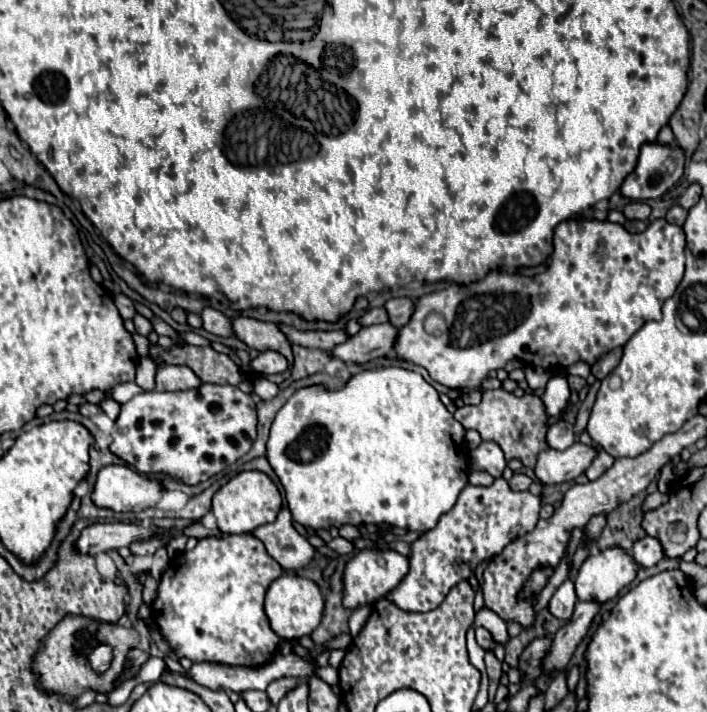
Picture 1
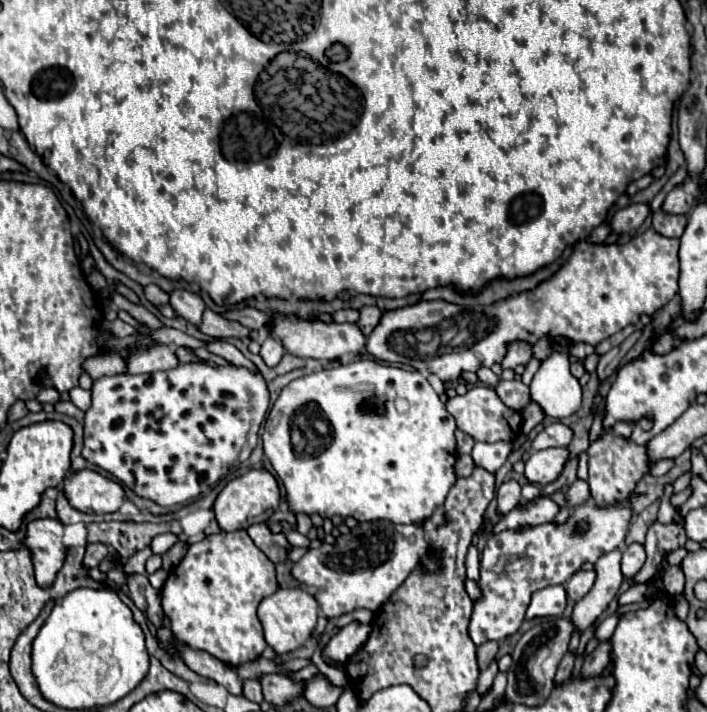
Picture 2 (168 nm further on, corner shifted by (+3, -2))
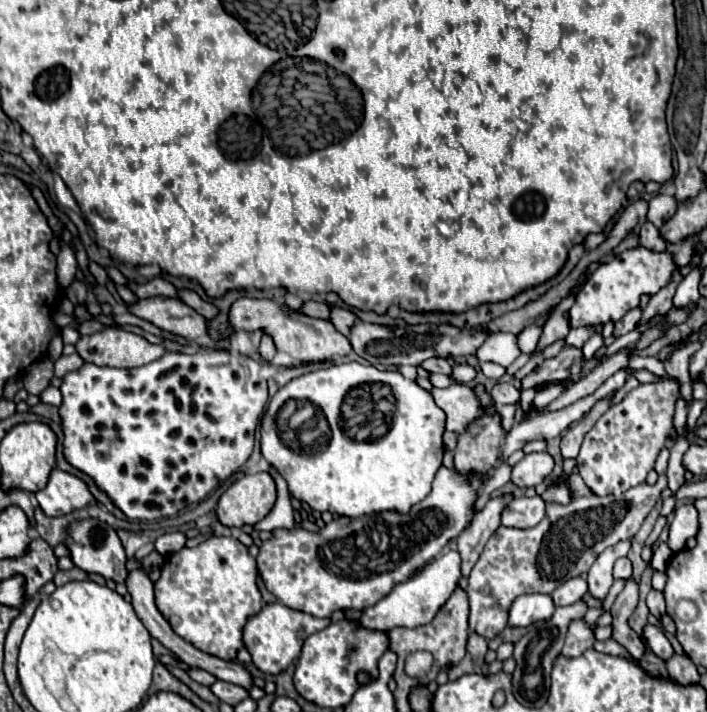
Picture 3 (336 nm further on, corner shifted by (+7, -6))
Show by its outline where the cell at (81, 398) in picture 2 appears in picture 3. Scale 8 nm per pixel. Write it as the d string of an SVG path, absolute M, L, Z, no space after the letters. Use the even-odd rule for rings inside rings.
M48 386L42 394L40 394L40 402L44 404L54 404L54 406L60 406L62 402L62 396L60 396L60 390L56 386Z

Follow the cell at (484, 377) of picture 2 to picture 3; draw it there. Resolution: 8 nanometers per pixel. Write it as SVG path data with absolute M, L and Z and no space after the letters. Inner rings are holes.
M454 366L452 374L450 374L450 378L460 384L470 384L474 380L474 376L476 376L476 370L470 366Z

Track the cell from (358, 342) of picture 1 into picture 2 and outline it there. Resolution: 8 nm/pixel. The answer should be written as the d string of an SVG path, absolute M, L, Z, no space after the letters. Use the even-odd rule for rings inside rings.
M274 316L274 336L290 354L314 360L340 360L346 354L360 356L366 350L366 336L356 324L324 324L322 320L298 320L294 316Z

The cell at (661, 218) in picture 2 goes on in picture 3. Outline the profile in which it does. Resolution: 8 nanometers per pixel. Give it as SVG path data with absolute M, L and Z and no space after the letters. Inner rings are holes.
M644 222L644 224L642 224L642 228L640 228L640 232L638 232L638 238L640 238L640 244L642 244L644 248L648 248L648 250L662 252L662 250L668 248L668 242L662 240L658 228L656 228L654 224L650 224L650 222Z

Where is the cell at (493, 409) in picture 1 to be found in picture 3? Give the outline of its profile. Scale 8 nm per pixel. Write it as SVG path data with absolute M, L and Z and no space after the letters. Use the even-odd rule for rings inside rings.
M452 382L448 388L432 388L430 394L434 396L436 406L442 408L446 414L446 430L452 430L456 434L464 432L470 420L478 418L480 414L494 412L494 410L482 410L474 390L464 384Z

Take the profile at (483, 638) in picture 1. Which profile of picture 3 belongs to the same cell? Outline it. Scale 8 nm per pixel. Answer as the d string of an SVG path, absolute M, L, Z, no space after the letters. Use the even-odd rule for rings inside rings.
M570 474L570 476L560 476L556 478L550 486L560 486L562 482L568 484L570 488L570 504L556 504L556 502L546 502L546 518L528 530L518 530L518 528L506 528L500 526L488 540L480 560L476 562L476 566L470 572L468 578L468 600L470 600L470 632L478 632L482 634L486 640L494 638L496 634L500 634L506 628L508 622L508 608L512 604L512 600L520 594L526 592L536 592L536 594L552 594L558 586L558 580L552 580L550 576L560 576L560 584L582 576L590 570L590 566L594 564L594 560L598 558L598 554L608 548L614 546L620 540L626 538L634 538L636 532L640 530L644 518L650 514L650 510L656 506L656 502L662 498L662 490L666 488L666 474L658 476L656 484L640 484L636 488L626 490L626 494L622 496L596 496L584 482L580 474Z

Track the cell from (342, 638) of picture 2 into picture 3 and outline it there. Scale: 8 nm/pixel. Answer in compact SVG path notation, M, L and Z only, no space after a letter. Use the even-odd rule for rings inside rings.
M448 550L440 554L438 558L434 558L430 564L426 564L418 574L414 574L406 582L400 582L398 586L394 586L394 590L390 590L386 598L366 608L360 622L366 628L384 630L384 632L396 626L416 628L416 626L428 624L436 616L436 612L444 606L444 602L450 598L450 594L456 590L458 580L460 580L460 558L456 550Z

